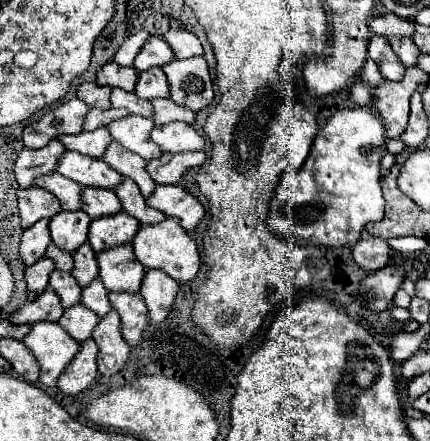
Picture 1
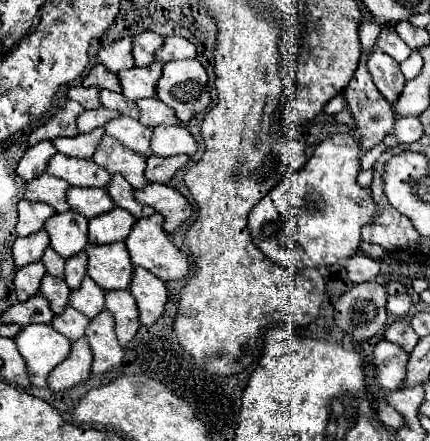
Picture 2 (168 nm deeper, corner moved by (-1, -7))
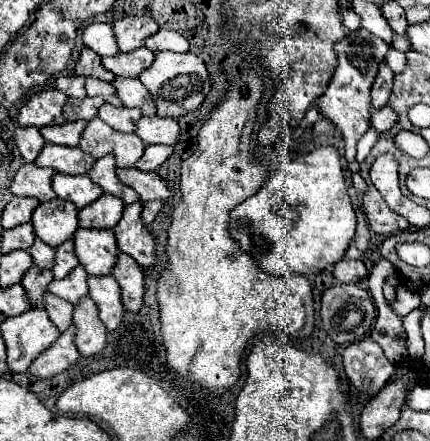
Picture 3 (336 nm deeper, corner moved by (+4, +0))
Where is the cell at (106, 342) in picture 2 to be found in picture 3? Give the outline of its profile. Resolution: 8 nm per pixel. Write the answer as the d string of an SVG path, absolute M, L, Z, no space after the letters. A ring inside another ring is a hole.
M81 297L73 311L73 325L75 325L75 345L83 357L91 357L105 347L105 325L99 319L97 307L93 305L91 297Z

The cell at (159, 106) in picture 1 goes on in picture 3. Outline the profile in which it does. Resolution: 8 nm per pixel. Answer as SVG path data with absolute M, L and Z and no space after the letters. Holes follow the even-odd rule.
M115 77L113 87L125 107L139 107L143 115L155 115L155 105L153 99L149 97L149 91L139 79L125 79L125 77Z

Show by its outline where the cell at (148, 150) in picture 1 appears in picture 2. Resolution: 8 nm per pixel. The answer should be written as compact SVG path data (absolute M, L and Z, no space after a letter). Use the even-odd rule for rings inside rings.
M130 116L114 118L114 120L110 120L110 124L104 124L104 130L108 136L118 140L124 148L138 152L144 158L152 156L152 150L150 150L152 128L146 128L138 120L130 118Z

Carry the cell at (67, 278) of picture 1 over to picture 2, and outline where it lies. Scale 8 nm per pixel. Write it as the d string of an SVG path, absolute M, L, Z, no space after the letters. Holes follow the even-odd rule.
M50 274L44 276L42 284L40 284L40 294L48 298L50 308L54 314L64 312L64 308L68 306L68 298L70 298L70 288L64 282L64 278L54 278Z

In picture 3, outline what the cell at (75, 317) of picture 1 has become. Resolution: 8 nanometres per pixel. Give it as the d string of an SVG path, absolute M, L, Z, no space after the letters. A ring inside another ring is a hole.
M51 293L43 295L43 307L51 319L51 323L59 329L65 331L71 325L71 315L73 315L73 305L65 299L59 299Z

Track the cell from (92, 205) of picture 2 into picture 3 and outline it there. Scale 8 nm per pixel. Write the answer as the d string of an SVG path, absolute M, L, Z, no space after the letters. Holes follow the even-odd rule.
M53 175L53 191L57 193L59 199L71 201L77 205L77 209L87 207L93 203L97 197L103 195L101 187L93 181L89 181L87 175Z

